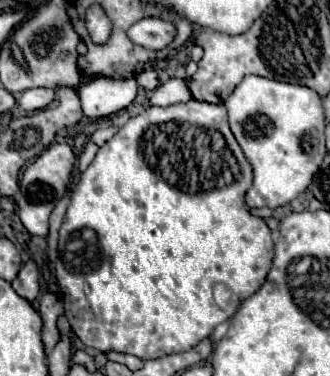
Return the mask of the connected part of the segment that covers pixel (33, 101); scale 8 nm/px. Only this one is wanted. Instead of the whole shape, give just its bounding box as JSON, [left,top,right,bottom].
[19,89,55,111]

